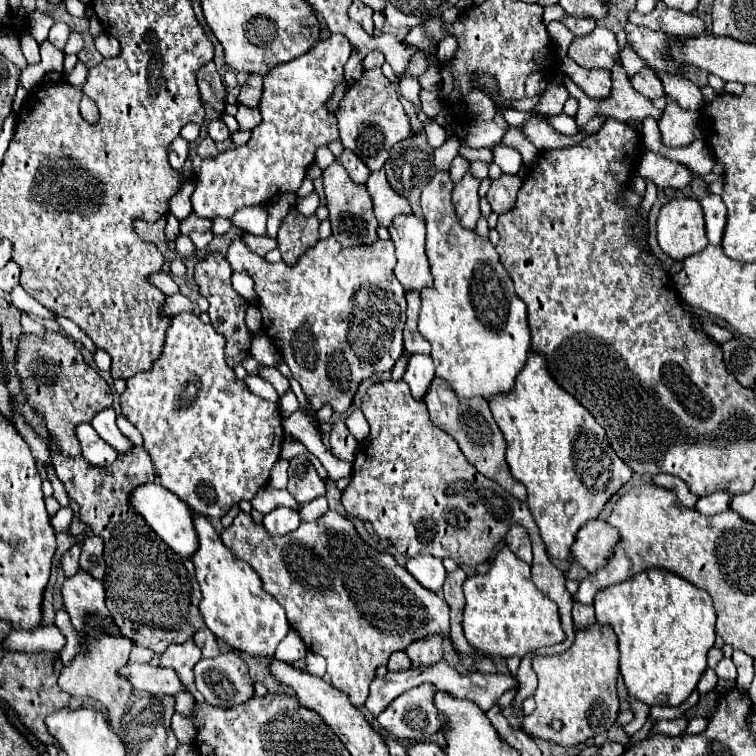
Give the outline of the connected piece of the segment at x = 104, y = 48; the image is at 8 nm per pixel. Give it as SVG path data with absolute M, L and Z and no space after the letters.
M101 33L95 37L95 47L103 57L113 57L119 53L119 41L109 33Z

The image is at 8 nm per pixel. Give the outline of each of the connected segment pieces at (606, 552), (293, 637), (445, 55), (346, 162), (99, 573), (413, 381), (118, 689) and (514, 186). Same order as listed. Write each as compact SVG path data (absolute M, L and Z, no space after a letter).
M601 519L587 521L573 543L573 561L593 573L597 567L605 563L605 559L613 553L617 545L617 529Z
M291 629L289 635L279 643L279 647L275 651L275 657L285 661L285 663L295 663L297 659L305 657L305 653L307 653L307 647L305 647L303 639L299 637L297 631Z
M453 35L445 37L445 39L439 43L439 59L441 59L441 61L453 59L455 51L457 51L457 39L455 39Z
M343 149L343 153L337 157L337 163L345 167L345 171L349 173L349 177L355 181L355 183L365 183L367 177L369 177L369 169L365 167L365 163L349 149Z
M91 535L81 545L81 559L79 565L83 571L91 573L97 579L103 579L105 575L105 561L103 561L103 539L97 535Z
M415 353L411 359L409 359L409 365L407 365L407 371L403 375L403 381L411 387L411 395L415 399L423 399L431 379L435 377L435 371L433 371L433 361L429 355L421 355L421 353Z
M105 637L91 639L83 645L81 653L67 667L63 667L61 677L59 677L59 687L63 691L71 693L73 697L89 695L89 697L101 701L107 709L107 719L115 733L119 731L121 719L129 711L129 701L133 697L133 685L119 675L119 669L129 663L131 647L133 647L133 643L125 637L121 637L121 639L105 639Z
M501 175L499 181L493 181L487 199L493 207L493 211L497 211L499 215L509 211L515 203L515 193L521 187L521 177L519 175Z

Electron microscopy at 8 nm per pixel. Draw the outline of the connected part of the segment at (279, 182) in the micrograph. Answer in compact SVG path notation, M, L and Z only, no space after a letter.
M331 33L329 39L319 41L315 47L311 47L305 55L277 65L275 71L269 71L263 77L263 97L259 101L259 111L263 117L263 123L251 131L251 141L245 147L235 147L229 151L219 153L217 157L207 157L201 163L201 173L197 177L195 193L191 195L193 211L199 217L215 219L215 217L231 217L241 207L247 205L261 205L271 201L279 193L297 191L307 167L315 159L317 147L333 141L339 137L337 131L337 119L333 113L325 109L325 101L331 99L333 89L339 81L343 81L343 65L347 63L351 55L351 43L341 33Z

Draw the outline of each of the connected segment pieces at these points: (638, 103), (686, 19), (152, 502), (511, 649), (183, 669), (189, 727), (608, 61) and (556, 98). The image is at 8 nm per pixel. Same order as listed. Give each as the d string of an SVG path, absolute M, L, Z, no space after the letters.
M621 59L617 61L617 65L613 69L613 93L605 101L595 101L595 105L591 105L591 97L587 97L581 91L579 91L577 99L579 99L579 111L577 111L579 127L583 127L589 119L593 119L597 115L613 117L623 123L631 123L631 121L643 123L647 117L653 117L655 121L659 121L663 115L663 111L655 109L649 99L645 99L637 91L633 91L631 83L627 81L627 73L621 65Z
M657 3L655 11L649 15L639 15L637 11L629 13L629 21L635 25L645 25L653 31L665 31L675 37L699 37L705 35L705 23L695 13L681 13Z
M145 483L131 491L129 507L149 525L149 529L153 529L157 535L161 535L161 539L177 555L181 555L181 557L193 555L193 551L197 549L197 535L193 531L193 519L189 515L189 505L185 501L181 501L177 495L173 495L171 491L167 491L165 487L161 487L157 483Z
M503 547L485 575L467 577L463 583L465 609L463 631L467 641L485 655L523 657L533 649L565 641L557 605L545 597L531 581L531 567L509 547Z
M193 639L185 641L185 643L177 643L171 645L163 657L161 657L161 667L173 667L177 671L177 675L181 675L181 681L189 687L189 691L195 689L193 685L193 665L201 659L201 651L199 647L193 643Z
M175 712L171 720L171 727L180 744L190 744L194 742L196 730L190 719Z
M595 27L585 37L575 37L567 49L569 57L581 67L589 69L611 69L619 57L615 35L605 27Z
M551 83L551 85L545 89L545 93L543 93L541 105L537 105L537 107L533 109L533 113L535 113L535 115L537 115L537 113L541 113L541 115L559 115L559 113L563 111L563 105L565 105L567 97L569 97L567 89L555 87L555 85Z

